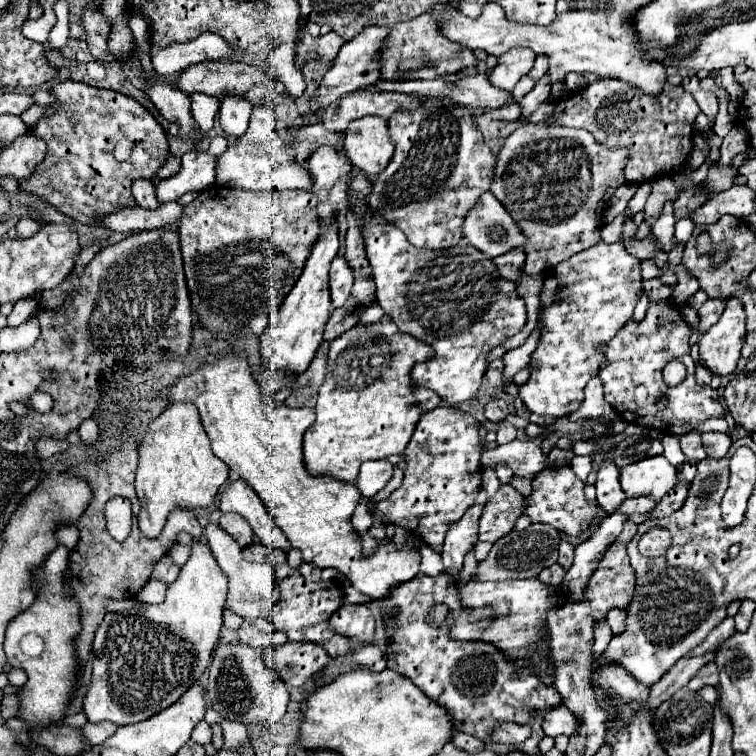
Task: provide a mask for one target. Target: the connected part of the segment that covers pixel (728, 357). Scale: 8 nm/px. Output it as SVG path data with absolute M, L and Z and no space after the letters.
M730 297L718 323L712 325L706 331L706 335L702 335L702 339L698 341L702 363L718 375L730 375L740 359L744 335L746 335L744 305L736 297Z

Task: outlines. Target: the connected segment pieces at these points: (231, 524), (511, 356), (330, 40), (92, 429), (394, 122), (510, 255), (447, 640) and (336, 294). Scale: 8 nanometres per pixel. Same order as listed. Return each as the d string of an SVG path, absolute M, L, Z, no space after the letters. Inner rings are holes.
M224 513L218 523L220 523L220 527L222 527L226 533L230 533L230 535L238 541L240 547L252 545L252 535L254 535L254 533L252 533L248 521L246 521L242 515L238 515L238 513Z
M540 321L536 323L534 331L530 333L530 337L516 349L506 351L506 355L502 357L504 365L506 365L506 377L512 379L516 375L516 371L520 371L522 367L526 367L530 363L530 357L534 353L534 349L538 347L538 335L540 335Z
M334 31L326 33L326 35L320 35L318 37L318 47L316 47L316 59L320 63L332 63L334 57L338 55L338 49L342 47L344 39L338 37Z
M86 419L84 423L80 423L78 433L82 433L82 441L84 443L88 443L88 445L94 443L96 437L98 437L98 425L96 425L96 421L94 419Z
M428 99L430 105L422 105L414 113L394 113L388 121L390 139L394 143L394 155L390 163L382 169L382 173L374 179L372 191L368 195L368 209L374 211L374 217L388 221L390 225L404 229L410 235L412 229L412 245L418 249L430 251L448 251L460 243L464 237L464 217L478 203L478 197L490 189L494 181L494 165L496 155L482 141L482 133L478 131L468 109L460 105L444 105L442 101Z
M518 247L518 249L510 249L508 253L504 255L498 255L492 259L492 263L496 265L498 269L498 275L504 277L504 279L510 279L510 281L518 281L518 277L522 275L522 265L524 265L524 249Z
M418 575L412 581L404 583L390 595L390 603L386 611L396 615L398 629L392 633L386 657L388 667L396 673L408 677L418 689L422 689L434 703L446 709L454 727L458 731L470 733L476 739L484 739L484 747L496 753L506 753L518 749L528 755L538 755L538 743L544 737L542 721L530 717L528 711L536 709L540 713L548 713L562 705L562 697L554 685L546 685L542 677L530 665L516 665L496 649L492 643L486 641L460 641L450 637L450 627L428 625L427 616L434 603L446 603L450 607L450 617L458 617L462 613L458 591L448 575ZM498 721L514 721L526 723L532 727L532 735L516 745L496 745L490 741L488 731Z
M336 257L330 267L330 293L332 293L332 305L344 307L344 303L352 295L354 285L354 273L344 257Z

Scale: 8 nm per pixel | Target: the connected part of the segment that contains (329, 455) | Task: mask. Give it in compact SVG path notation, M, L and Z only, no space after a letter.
M380 319L374 325L356 325L332 341L326 365L326 379L318 389L316 421L304 433L304 465L312 477L334 477L344 483L354 483L358 469L370 459L388 459L390 455L402 455L406 449L414 425L422 411L416 407L416 399L410 393L412 379L410 369L418 361L432 357L430 345L400 333L394 321Z

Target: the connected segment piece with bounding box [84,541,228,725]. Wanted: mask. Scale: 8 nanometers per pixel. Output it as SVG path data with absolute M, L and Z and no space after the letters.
M194 541L192 553L182 565L180 575L168 585L166 599L158 605L136 603L126 613L106 613L104 621L96 629L94 637L94 663L92 679L84 695L84 713L90 723L110 721L116 725L132 725L168 709L176 703L206 671L212 649L218 643L222 629L222 611L228 595L228 577L214 559L214 553L206 543Z

